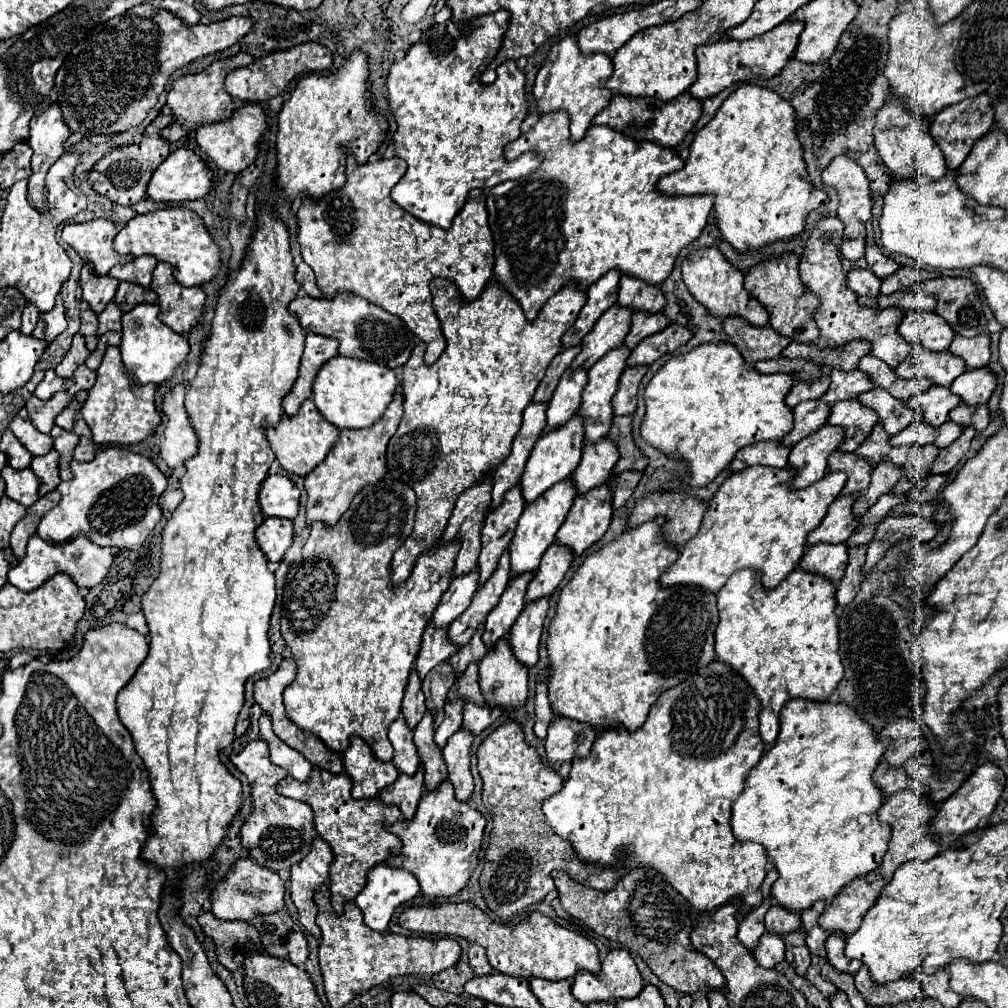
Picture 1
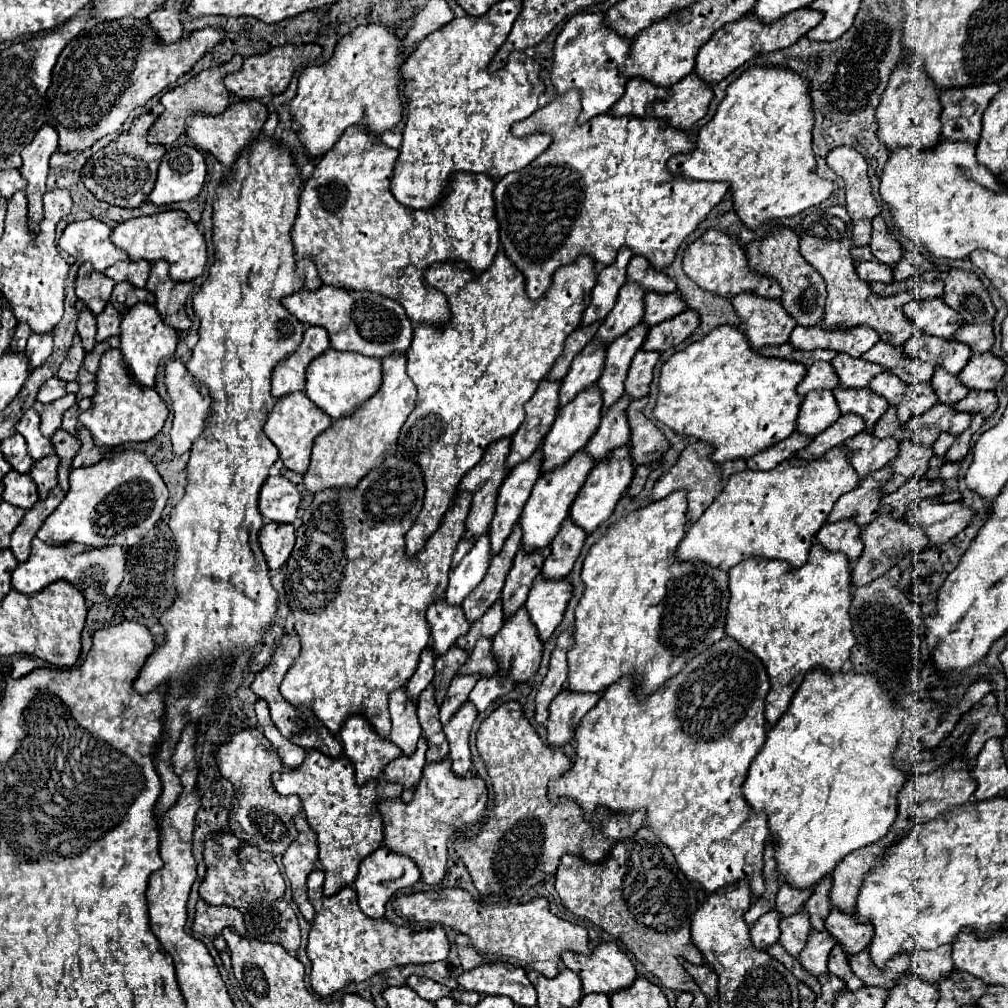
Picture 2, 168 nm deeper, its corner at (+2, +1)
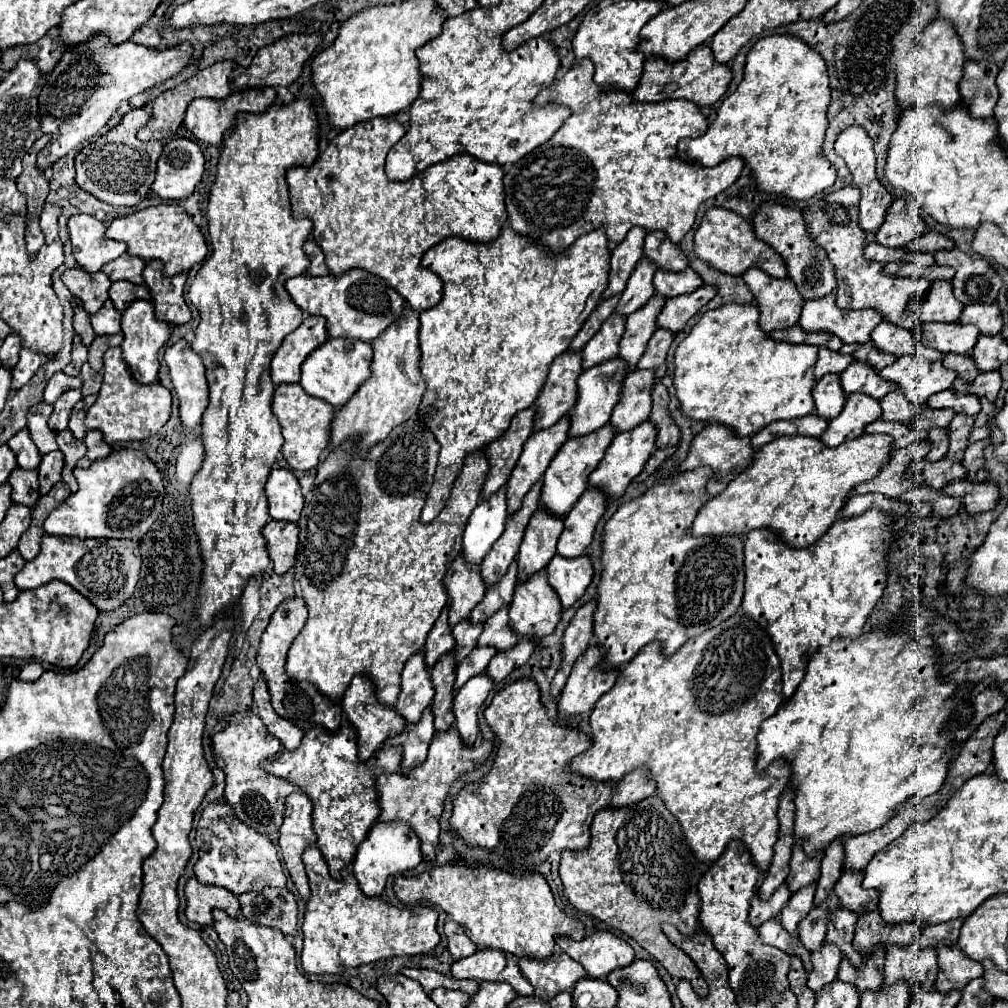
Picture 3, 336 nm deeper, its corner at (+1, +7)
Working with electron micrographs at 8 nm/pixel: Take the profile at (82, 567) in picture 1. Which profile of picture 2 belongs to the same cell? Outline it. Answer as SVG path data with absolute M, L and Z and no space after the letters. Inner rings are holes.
M35 537L31 547L31 557L13 571L11 583L15 591L31 595L59 579L65 579L71 585L75 585L89 603L105 603L115 597L123 581L123 575L125 575L125 551L119 545L101 547L101 549L91 549L79 543L47 545Z

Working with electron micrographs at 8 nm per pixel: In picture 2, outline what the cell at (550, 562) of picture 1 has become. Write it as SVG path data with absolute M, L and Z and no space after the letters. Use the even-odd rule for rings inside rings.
M569 517L563 521L561 531L551 541L551 555L547 557L541 575L547 579L563 579L571 573L585 543L585 531L577 529Z

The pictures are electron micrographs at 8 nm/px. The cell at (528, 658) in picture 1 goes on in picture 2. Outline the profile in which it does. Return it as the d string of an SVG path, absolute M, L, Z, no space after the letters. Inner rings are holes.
M539 575L527 597L527 611L535 627L539 629L541 641L547 641L563 619L567 603L573 597L573 585L565 579L545 579Z

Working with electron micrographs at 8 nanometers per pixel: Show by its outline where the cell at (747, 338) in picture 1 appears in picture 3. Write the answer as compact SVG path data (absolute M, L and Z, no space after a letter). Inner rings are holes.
M746 271L744 283L754 295L754 303L760 311L760 329L764 333L776 329L790 329L798 323L804 299L798 297L790 279L770 279L762 271Z

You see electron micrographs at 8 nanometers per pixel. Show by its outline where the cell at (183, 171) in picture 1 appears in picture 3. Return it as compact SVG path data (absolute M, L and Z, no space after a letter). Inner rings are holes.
M172 139L164 145L158 159L156 181L152 191L160 199L184 199L190 197L204 173L204 155L192 139Z

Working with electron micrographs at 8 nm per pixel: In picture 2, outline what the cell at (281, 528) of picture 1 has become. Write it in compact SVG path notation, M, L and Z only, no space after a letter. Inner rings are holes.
M267 523L259 533L259 543L269 569L279 569L291 555L295 545L295 529L287 523Z

